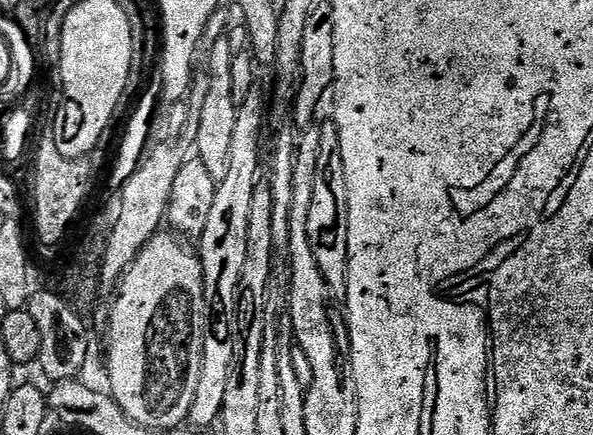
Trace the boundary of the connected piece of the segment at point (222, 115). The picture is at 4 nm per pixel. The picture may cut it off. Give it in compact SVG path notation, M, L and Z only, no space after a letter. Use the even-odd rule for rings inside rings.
M220 34L216 40L216 49L208 56L206 71L210 76L210 90L198 110L200 125L194 145L195 155L218 182L226 178L226 173L230 170L230 142L234 139L234 124L238 107L236 80L232 77L232 61L234 61L234 55L230 50L228 37Z

